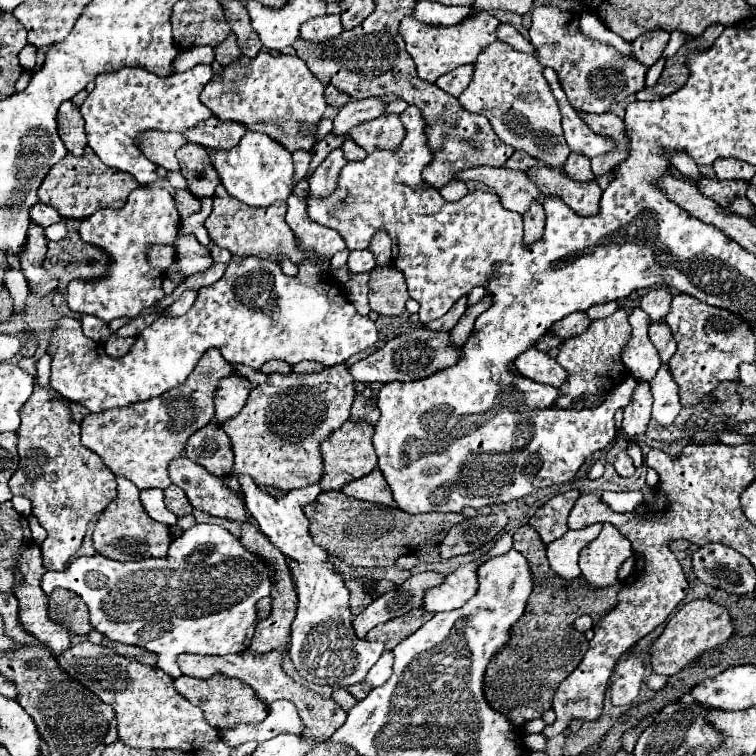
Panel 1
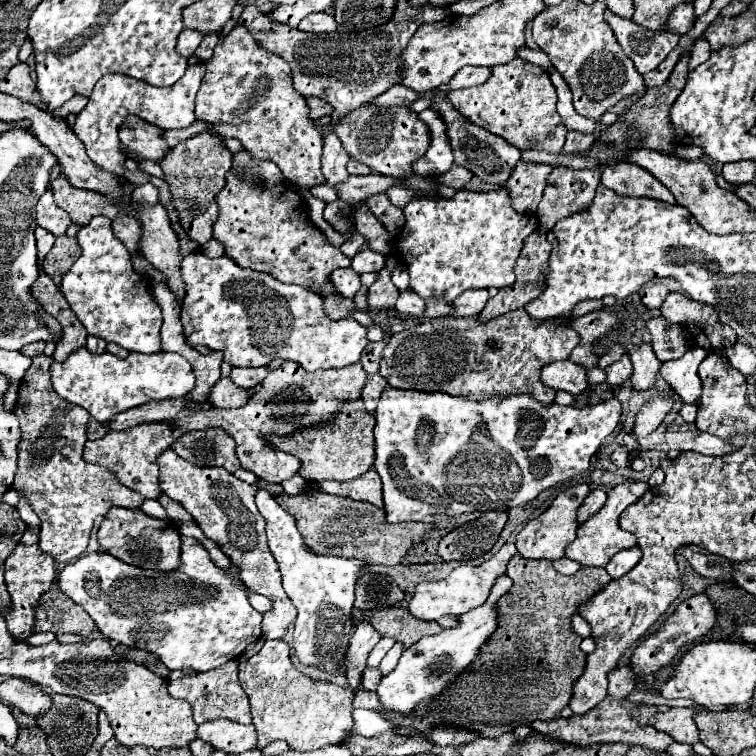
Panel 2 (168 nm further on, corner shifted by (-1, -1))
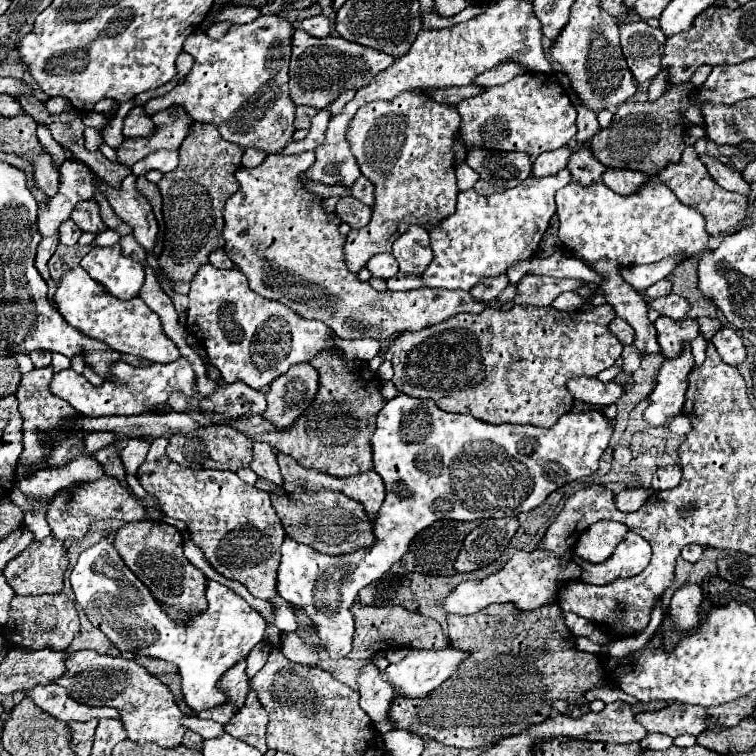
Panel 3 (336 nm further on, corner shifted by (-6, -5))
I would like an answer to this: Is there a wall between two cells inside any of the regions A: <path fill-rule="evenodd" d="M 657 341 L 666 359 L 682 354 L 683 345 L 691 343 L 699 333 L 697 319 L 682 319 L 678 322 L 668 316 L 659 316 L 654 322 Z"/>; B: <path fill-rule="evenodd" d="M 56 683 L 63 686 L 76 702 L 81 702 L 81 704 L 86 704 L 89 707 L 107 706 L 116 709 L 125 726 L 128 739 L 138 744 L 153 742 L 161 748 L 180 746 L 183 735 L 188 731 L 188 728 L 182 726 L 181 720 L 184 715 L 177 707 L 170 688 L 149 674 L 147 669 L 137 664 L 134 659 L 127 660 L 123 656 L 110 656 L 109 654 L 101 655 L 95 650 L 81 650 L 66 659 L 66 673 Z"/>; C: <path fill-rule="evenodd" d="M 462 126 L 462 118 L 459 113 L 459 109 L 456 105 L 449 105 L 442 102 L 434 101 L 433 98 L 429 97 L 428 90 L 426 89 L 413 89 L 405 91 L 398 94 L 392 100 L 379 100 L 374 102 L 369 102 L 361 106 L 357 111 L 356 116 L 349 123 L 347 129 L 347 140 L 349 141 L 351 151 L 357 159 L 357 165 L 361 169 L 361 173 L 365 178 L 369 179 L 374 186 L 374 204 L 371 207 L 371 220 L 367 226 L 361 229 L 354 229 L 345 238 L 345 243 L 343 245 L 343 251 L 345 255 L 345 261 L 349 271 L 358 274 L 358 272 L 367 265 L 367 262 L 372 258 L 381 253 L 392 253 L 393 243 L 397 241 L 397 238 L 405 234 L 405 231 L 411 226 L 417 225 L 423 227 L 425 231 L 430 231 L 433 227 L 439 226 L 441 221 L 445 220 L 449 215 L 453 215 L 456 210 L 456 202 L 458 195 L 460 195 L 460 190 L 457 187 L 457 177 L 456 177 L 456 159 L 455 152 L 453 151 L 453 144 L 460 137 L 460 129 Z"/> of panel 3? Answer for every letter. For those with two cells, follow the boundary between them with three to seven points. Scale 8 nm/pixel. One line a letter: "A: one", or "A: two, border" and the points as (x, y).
A: one
B: one
C: one

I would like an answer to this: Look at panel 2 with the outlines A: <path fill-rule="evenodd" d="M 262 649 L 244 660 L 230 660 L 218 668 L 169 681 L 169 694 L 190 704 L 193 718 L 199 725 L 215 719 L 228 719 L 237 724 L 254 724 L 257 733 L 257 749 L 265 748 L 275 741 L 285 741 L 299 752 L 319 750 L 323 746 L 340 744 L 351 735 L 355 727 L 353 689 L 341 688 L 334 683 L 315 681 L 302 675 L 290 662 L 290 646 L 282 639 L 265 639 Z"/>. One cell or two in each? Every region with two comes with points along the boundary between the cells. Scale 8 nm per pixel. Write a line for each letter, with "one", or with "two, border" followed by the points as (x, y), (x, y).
A: two, border (239, 659), (237, 662), (237, 678), (247, 695), (252, 722)

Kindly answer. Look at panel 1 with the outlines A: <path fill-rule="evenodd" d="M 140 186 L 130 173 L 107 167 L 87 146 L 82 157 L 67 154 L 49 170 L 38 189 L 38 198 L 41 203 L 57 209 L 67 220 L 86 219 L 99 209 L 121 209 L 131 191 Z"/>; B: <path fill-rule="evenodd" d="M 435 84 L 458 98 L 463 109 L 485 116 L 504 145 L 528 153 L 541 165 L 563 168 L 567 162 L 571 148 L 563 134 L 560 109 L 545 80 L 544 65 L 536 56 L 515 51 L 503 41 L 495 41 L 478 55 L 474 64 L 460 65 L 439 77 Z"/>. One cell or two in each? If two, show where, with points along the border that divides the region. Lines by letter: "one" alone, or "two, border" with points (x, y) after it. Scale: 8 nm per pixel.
A: one
B: two, border (474, 64), (472, 77), (458, 95), (458, 98)

